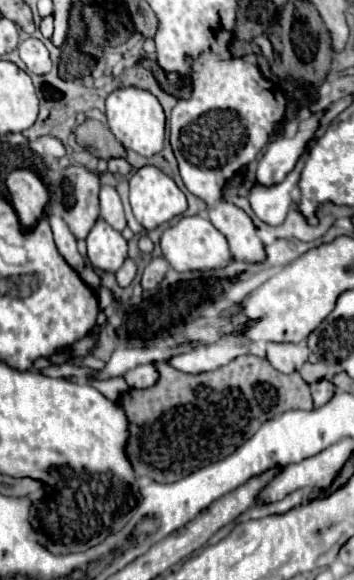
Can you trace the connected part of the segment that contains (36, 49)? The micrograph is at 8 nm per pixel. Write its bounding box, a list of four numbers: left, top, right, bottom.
[19,38,51,70]

